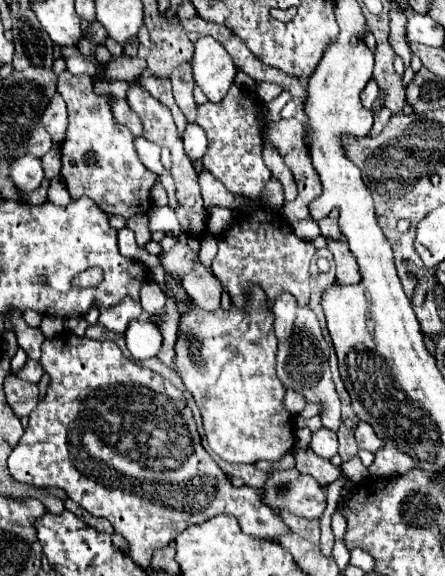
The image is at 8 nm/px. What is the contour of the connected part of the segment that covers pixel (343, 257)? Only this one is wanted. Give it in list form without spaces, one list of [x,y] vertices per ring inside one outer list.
[[[328,240],[328,250],[334,254],[334,260],[336,260],[336,282],[338,284],[358,284],[360,268],[356,264],[356,258],[348,250],[346,240]]]

